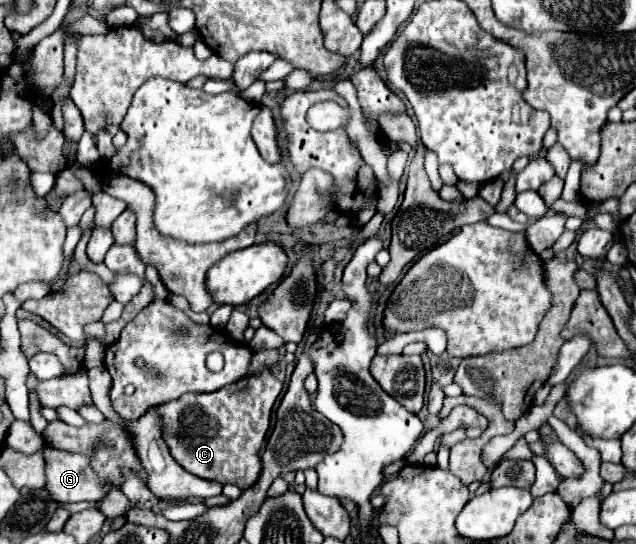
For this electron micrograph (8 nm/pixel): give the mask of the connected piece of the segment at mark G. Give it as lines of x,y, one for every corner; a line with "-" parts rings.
49,445
43,447
45,457
45,489
51,491
57,503
77,503
77,501
99,501
107,495
93,473
89,459
85,455
63,453

